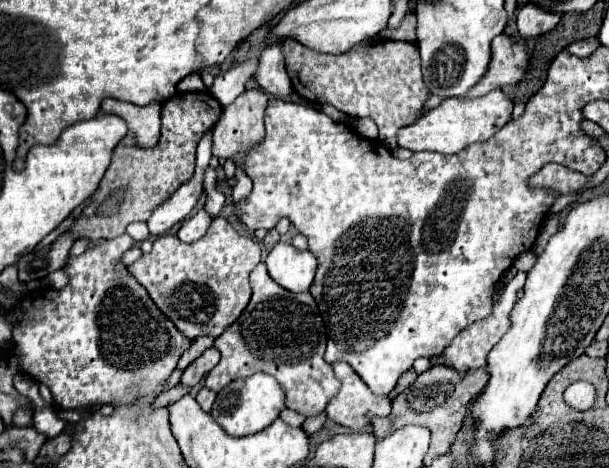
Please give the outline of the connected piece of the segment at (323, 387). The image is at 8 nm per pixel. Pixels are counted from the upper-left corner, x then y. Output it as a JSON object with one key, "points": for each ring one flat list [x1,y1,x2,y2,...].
{"points":[[260,263,250,273,252,299,242,315,218,337,214,347,220,351,220,363,206,375,206,389,222,391,230,381,254,373,272,375,286,393,286,407,306,417,318,415,338,393,340,381,324,361,326,331,314,297,310,293,290,293,282,289]]}

